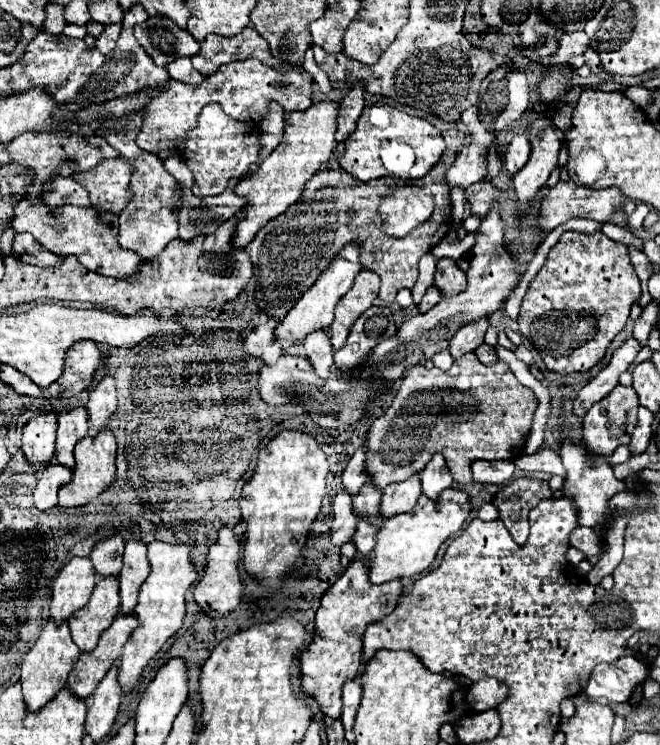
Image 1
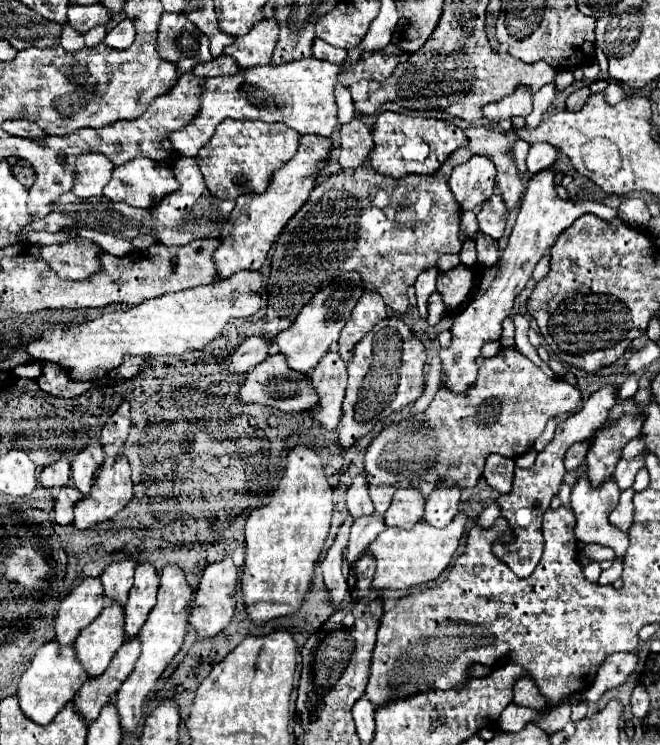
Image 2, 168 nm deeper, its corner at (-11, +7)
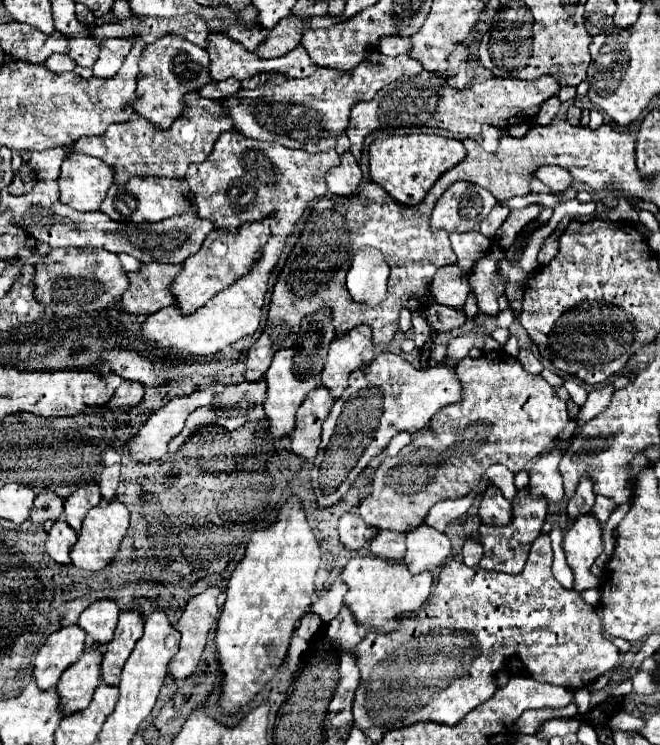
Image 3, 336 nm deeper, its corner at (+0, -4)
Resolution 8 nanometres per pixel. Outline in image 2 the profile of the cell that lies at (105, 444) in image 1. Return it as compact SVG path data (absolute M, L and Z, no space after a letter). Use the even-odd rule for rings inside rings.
M116 456L106 468L104 464L96 470L96 484L92 484L92 492L76 502L74 508L74 524L84 530L98 522L112 518L120 512L126 502L133 497L131 470L126 456Z

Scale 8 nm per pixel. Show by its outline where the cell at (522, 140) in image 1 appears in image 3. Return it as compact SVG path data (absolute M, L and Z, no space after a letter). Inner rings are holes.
M547 165L547 167L537 169L535 177L541 179L545 185L549 185L555 191L565 191L573 183L573 177L569 175L569 171L565 171L563 167L555 167L555 165Z

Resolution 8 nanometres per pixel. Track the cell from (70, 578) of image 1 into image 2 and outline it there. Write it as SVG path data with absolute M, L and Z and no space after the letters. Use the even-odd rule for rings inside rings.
M84 578L62 602L56 616L56 640L60 644L74 644L76 636L88 626L110 600L104 596L100 578Z

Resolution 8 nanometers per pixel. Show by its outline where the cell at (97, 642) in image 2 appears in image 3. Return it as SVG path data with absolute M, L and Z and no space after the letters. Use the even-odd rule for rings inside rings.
M87 643L85 653L79 657L79 661L61 675L57 693L61 705L59 711L63 717L75 715L85 707L89 707L93 693L101 683L101 671L99 671L101 659L103 659L101 649Z

